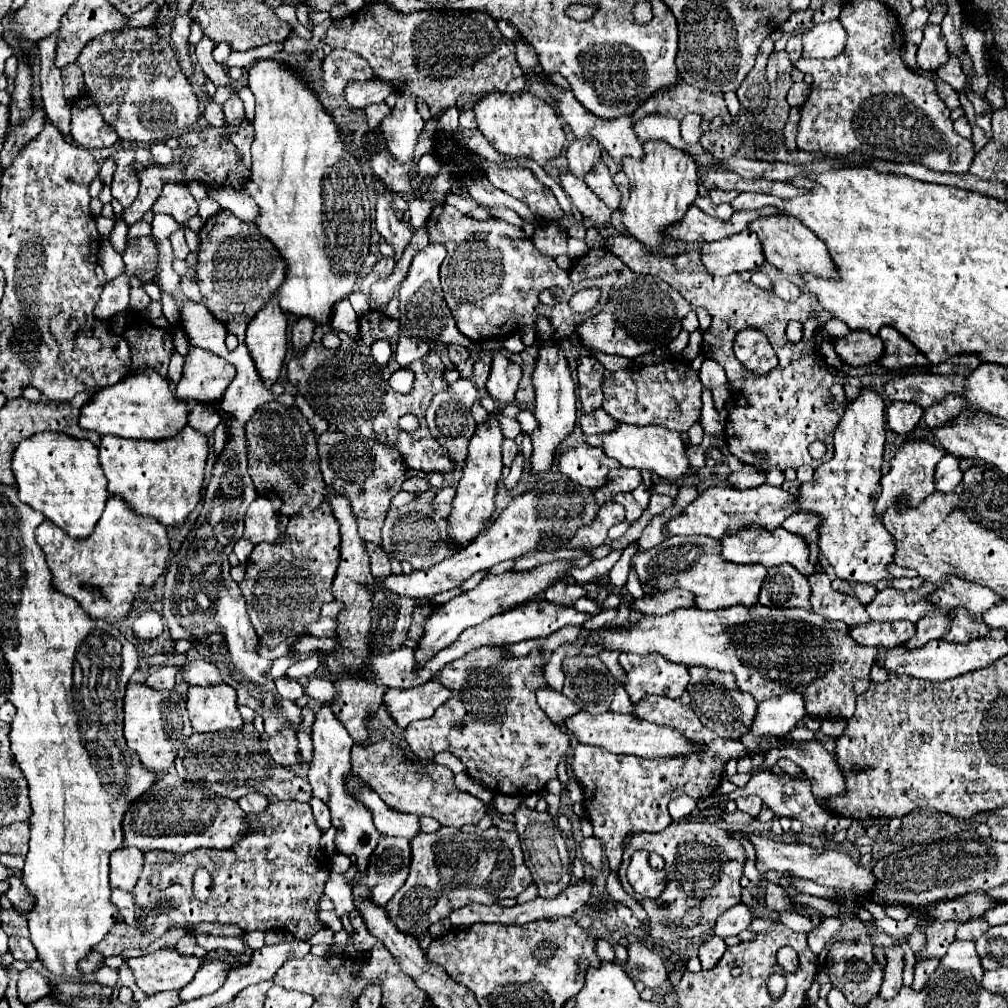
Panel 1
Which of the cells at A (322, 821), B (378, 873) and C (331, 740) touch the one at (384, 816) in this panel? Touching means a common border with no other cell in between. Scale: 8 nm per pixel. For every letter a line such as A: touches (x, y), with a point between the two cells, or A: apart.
A: apart
B: touches (398, 836)
C: touches (364, 805)

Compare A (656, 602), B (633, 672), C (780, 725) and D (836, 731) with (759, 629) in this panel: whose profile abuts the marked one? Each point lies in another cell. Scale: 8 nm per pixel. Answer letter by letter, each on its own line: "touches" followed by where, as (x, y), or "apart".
A: touches (668, 612)
B: touches (660, 657)
C: touches (787, 693)
D: touches (835, 718)

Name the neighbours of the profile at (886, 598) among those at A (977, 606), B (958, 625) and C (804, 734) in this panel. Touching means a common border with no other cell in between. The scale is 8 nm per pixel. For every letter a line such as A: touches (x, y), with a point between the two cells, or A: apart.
A: touches (931, 595)
B: apart
C: apart

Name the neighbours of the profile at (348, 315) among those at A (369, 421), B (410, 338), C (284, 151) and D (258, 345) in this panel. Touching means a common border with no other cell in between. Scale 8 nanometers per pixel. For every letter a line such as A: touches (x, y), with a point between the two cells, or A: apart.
A: touches (348, 334)
B: apart
C: touches (334, 308)
D: apart

